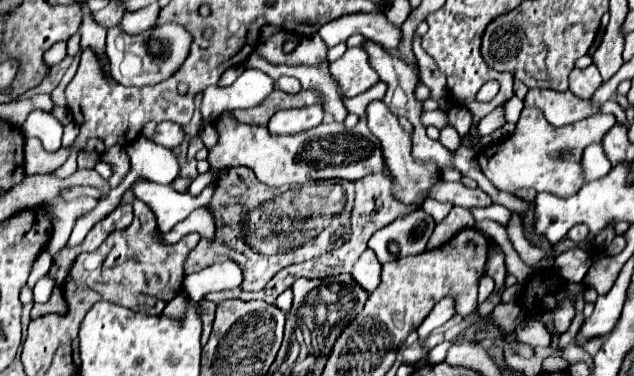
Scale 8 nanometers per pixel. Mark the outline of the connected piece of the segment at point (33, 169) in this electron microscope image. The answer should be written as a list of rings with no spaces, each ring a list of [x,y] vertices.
[[[26,138],[26,146],[24,146],[24,170],[28,176],[32,174],[52,174],[56,168],[60,168],[66,158],[68,158],[70,150],[58,150],[48,154],[42,146],[42,142],[38,138]]]

